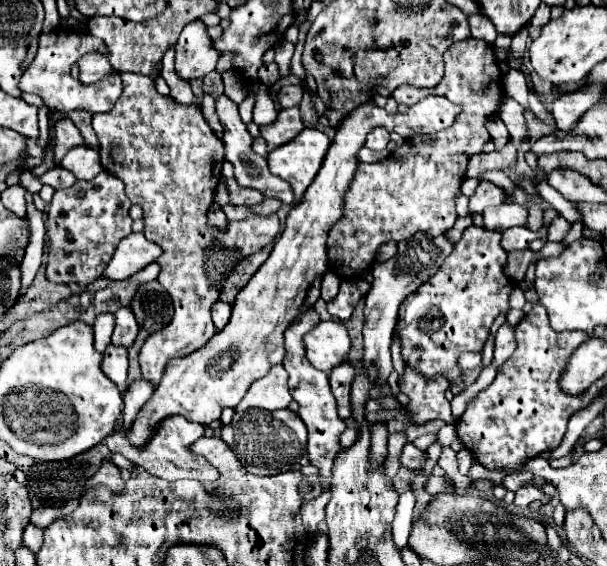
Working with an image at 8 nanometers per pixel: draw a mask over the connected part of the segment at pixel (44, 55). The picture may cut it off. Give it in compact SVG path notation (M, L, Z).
M52 30L48 34L40 34L40 48L38 54L34 58L34 62L30 64L30 68L22 74L20 78L20 90L22 92L32 92L38 94L44 104L50 110L62 110L62 112L70 112L70 110L86 110L90 114L98 114L98 112L108 112L112 110L114 102L120 98L122 94L122 78L120 72L112 70L106 78L104 78L104 88L96 88L90 90L90 86L84 86L82 82L76 82L70 76L70 68L72 64L88 54L88 52L100 52L104 56L108 56L108 48L104 46L104 42L92 34L86 32L74 32L74 30Z

